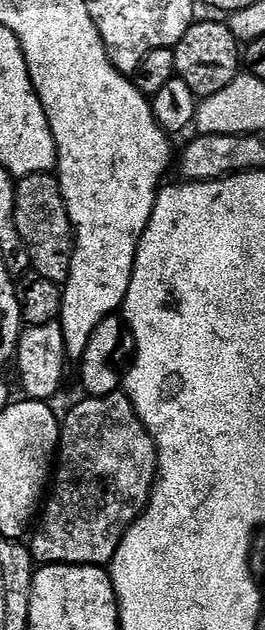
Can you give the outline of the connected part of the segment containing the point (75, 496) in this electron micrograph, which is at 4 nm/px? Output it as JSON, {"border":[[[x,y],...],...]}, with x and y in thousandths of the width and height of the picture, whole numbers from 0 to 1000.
{"border":[[[449,619],[400,630],[317,630],[291,646],[260,649],[257,660],[238,660],[226,675],[226,706],[204,730],[189,778],[158,816],[113,849],[125,889],[151,897],[275,894],[283,900],[392,900],[419,895],[460,852],[543,811],[585,767],[589,702],[566,694],[551,675],[536,675],[479,625]]]}

